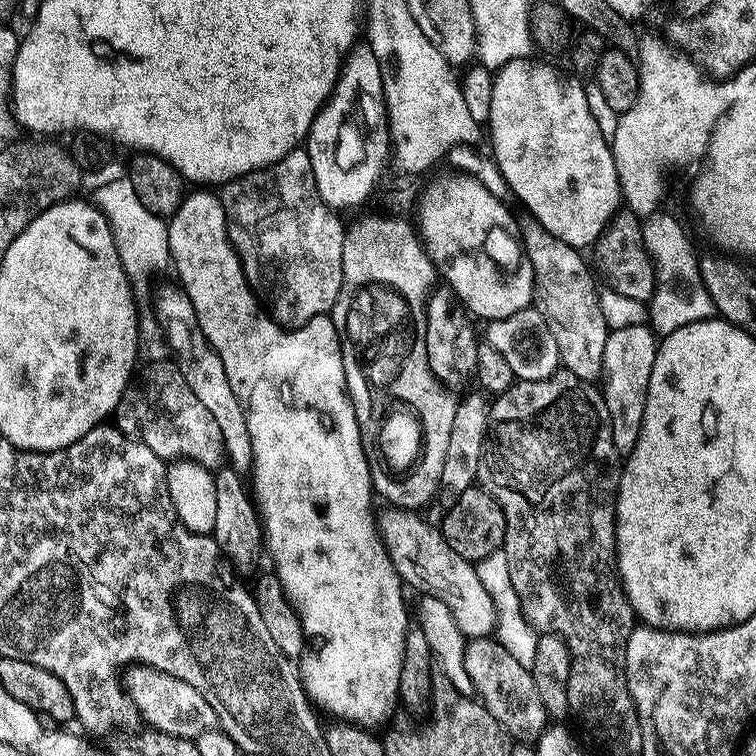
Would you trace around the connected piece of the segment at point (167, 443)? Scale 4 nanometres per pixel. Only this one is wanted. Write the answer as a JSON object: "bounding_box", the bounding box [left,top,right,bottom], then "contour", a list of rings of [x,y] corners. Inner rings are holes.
{"bounding_box":[130,358,224,470],"contour":[[[161,358],[152,362],[152,368],[156,372],[156,392],[166,392],[166,396],[160,398],[162,404],[150,404],[150,367],[146,363],[139,369],[130,384],[132,387],[132,424],[135,433],[138,433],[150,450],[163,460],[184,457],[206,469],[214,470],[224,460],[223,440],[219,433],[212,432],[216,429],[216,423],[210,416],[210,412],[198,402],[190,386],[186,385],[186,380],[182,372],[178,370],[176,362],[166,360],[166,358]],[[201,426],[208,429],[210,434],[202,434]]]}

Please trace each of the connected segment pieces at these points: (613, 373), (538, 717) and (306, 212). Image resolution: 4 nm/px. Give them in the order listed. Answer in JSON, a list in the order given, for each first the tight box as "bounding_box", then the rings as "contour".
[{"bounding_box":[602,323,658,458],"contour":[[[647,323],[628,324],[624,328],[611,329],[605,338],[602,408],[606,413],[606,428],[612,432],[613,444],[619,455],[624,458],[634,450],[634,442],[638,442],[638,434],[642,430],[642,410],[646,410],[650,370],[654,370],[658,336],[648,327]]]},{"bounding_box":[464,637,549,740],"contour":[[[479,637],[476,644],[478,648],[470,646],[464,651],[464,665],[475,695],[487,712],[503,726],[509,737],[516,740],[537,739],[548,726],[549,720],[535,675],[515,661],[499,641]]]},{"bounding_box":[218,147,346,330],"contour":[[[303,147],[296,148],[268,168],[231,180],[219,189],[218,195],[228,223],[228,241],[240,259],[248,285],[266,305],[268,315],[281,328],[291,330],[310,322],[310,318],[331,313],[346,288],[342,270],[346,224],[320,196],[307,151]]]}]

